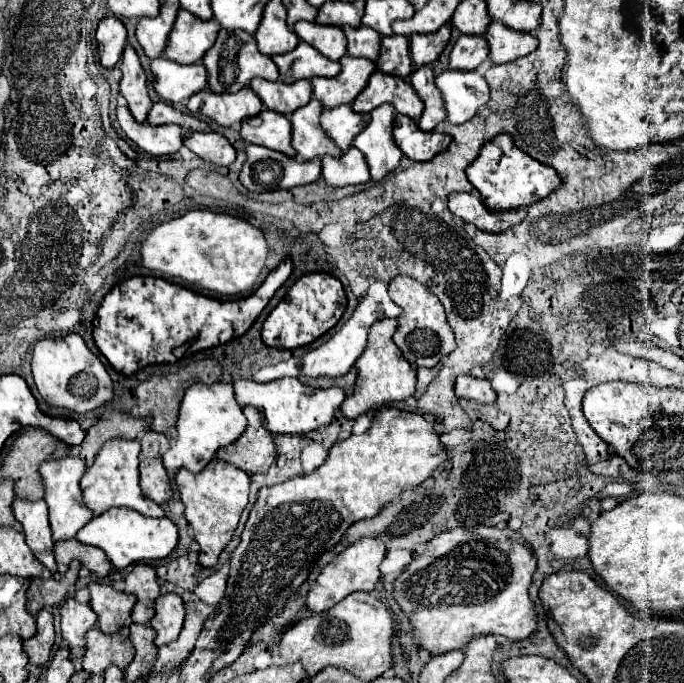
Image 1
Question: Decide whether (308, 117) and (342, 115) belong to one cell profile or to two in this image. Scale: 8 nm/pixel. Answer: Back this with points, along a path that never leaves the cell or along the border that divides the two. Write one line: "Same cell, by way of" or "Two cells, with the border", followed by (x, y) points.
Two cells, with the border (323, 110), (320, 115), (322, 131), (343, 152)

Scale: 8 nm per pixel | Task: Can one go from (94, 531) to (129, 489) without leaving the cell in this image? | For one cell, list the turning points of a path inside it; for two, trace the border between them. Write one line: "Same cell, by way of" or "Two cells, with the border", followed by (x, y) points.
Two cells, with the border (95, 516), (105, 513), (112, 507), (127, 507), (149, 518), (162, 518), (165, 516)

